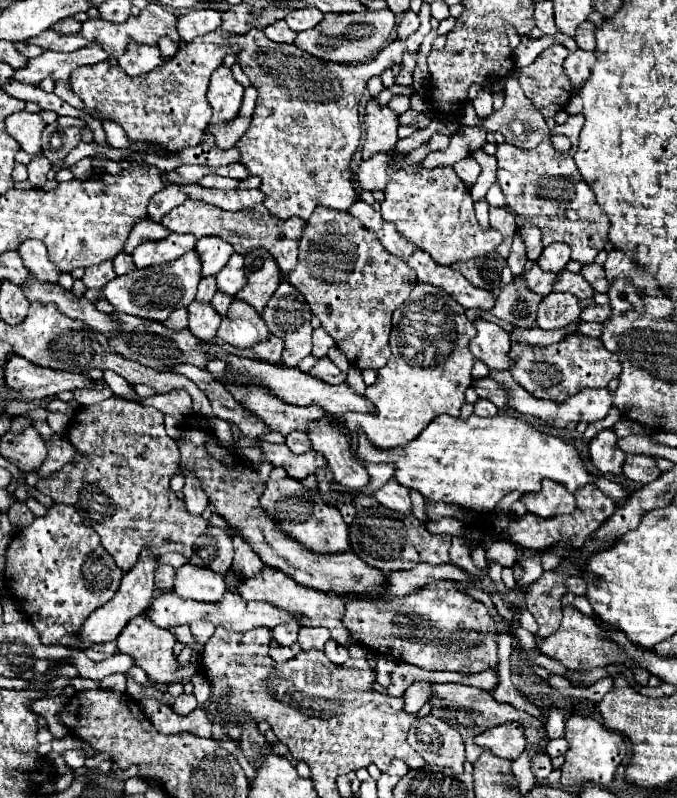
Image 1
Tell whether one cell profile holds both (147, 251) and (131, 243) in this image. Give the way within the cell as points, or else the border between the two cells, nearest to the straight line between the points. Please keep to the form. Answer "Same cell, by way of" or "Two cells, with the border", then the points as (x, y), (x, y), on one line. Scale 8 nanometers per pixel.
Two cells, with the border (131, 255), (133, 254), (133, 251), (140, 244), (142, 244), (142, 242), (158, 241), (166, 238), (166, 236), (168, 236), (168, 234), (171, 233)

